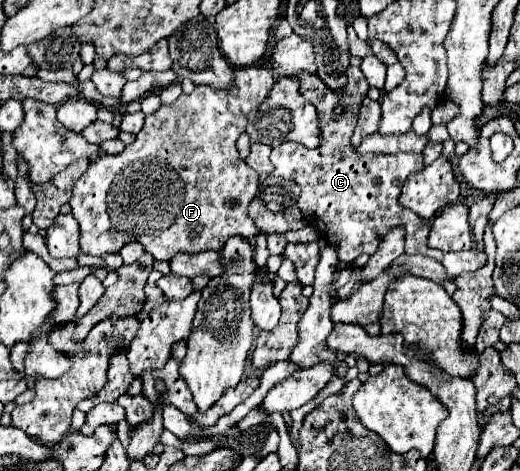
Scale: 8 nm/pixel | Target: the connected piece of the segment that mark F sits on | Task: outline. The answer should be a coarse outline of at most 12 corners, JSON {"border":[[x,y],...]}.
{"border":[[274,74],[146,116],[72,190],[80,254],[260,234],[236,140]]}

